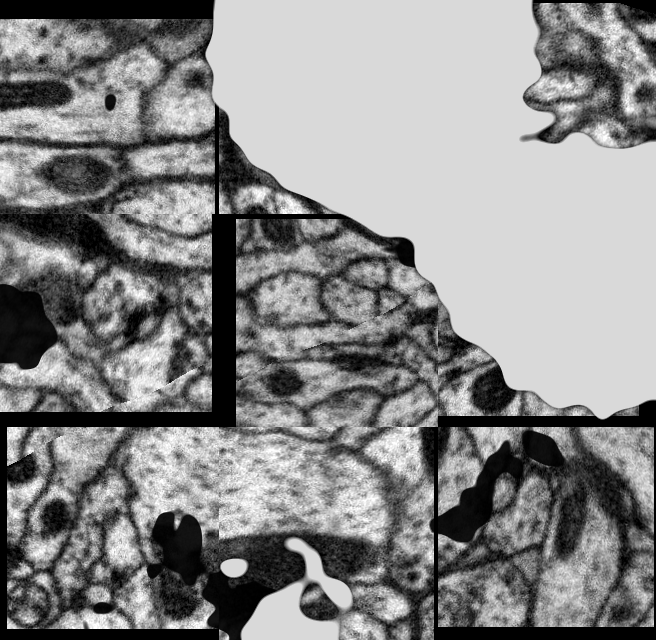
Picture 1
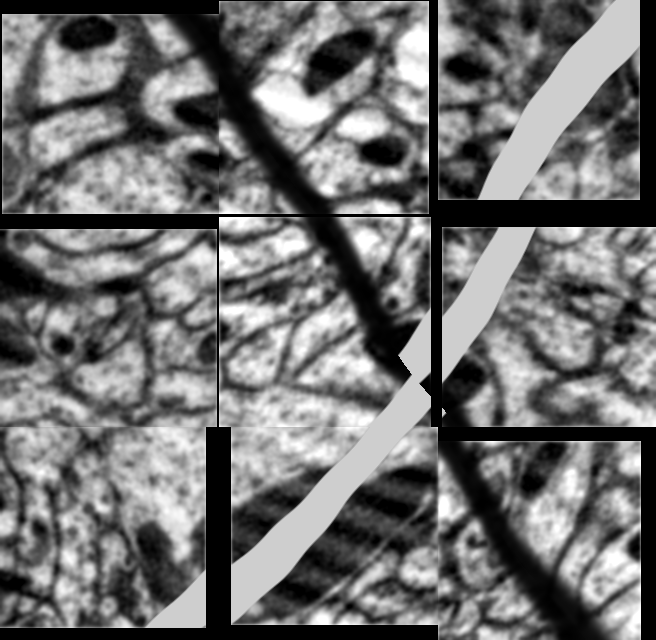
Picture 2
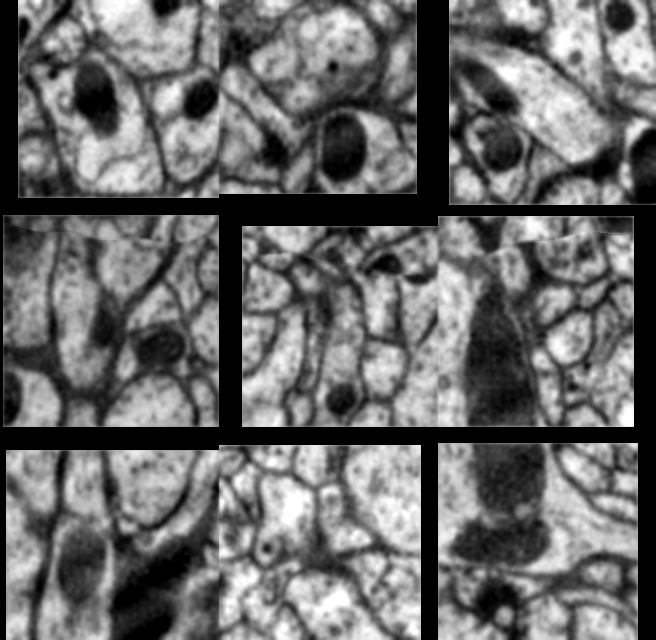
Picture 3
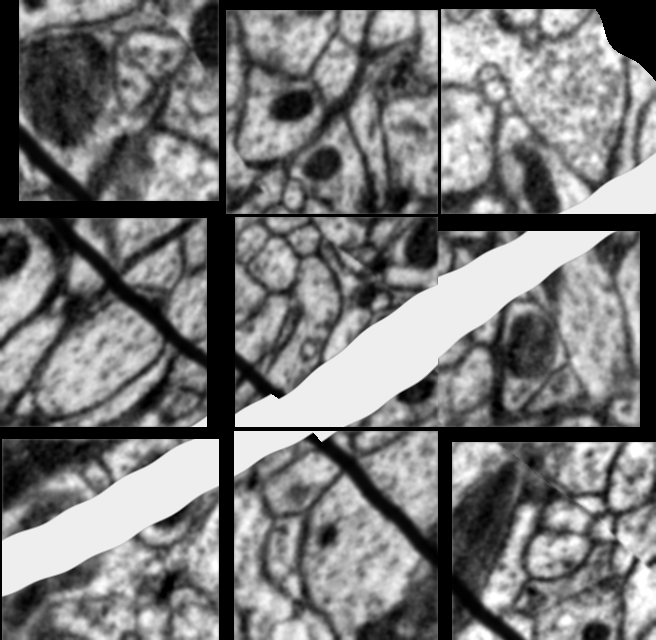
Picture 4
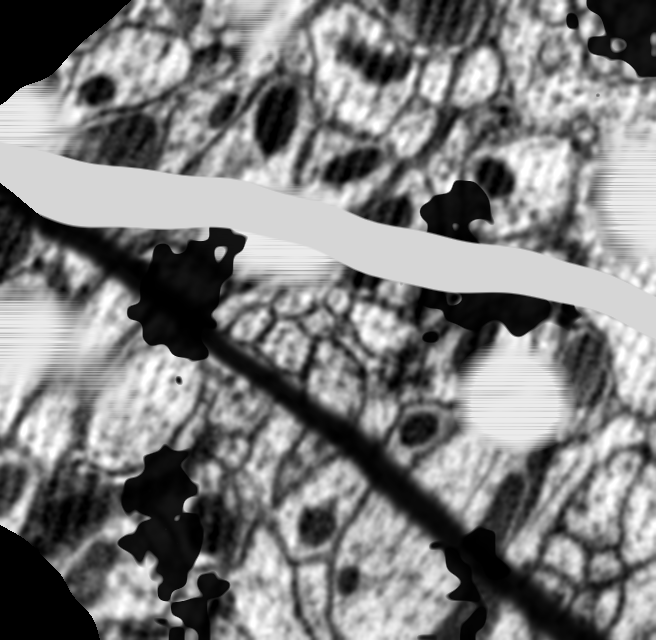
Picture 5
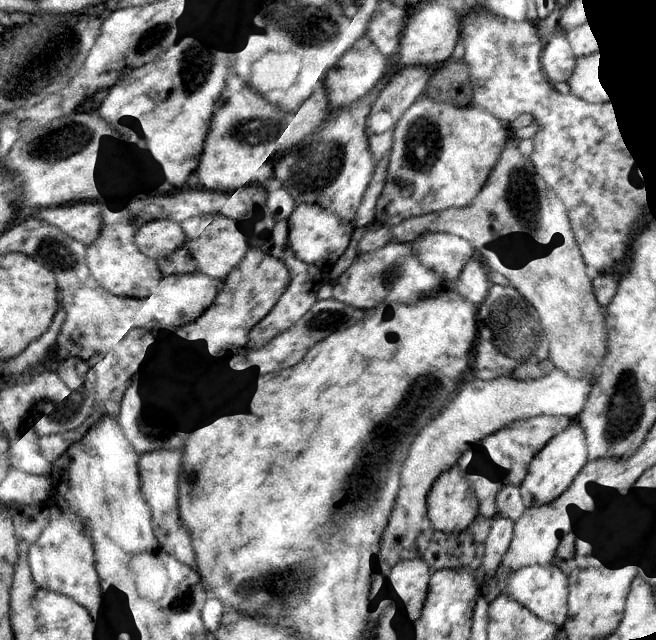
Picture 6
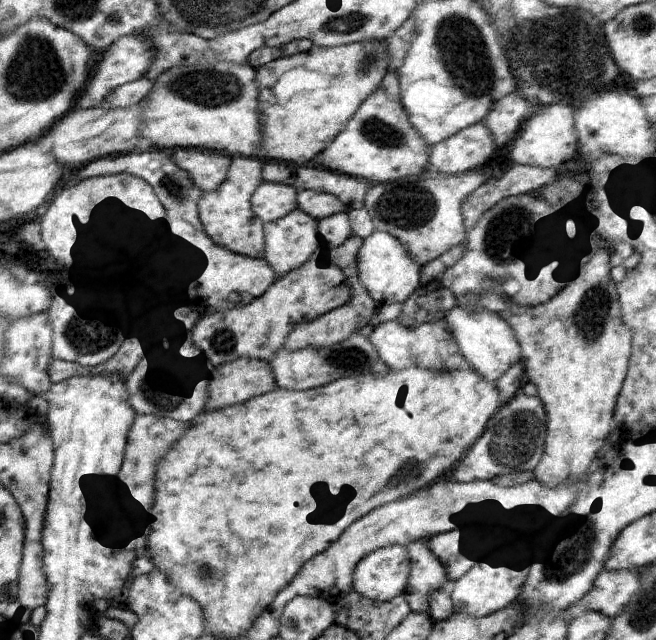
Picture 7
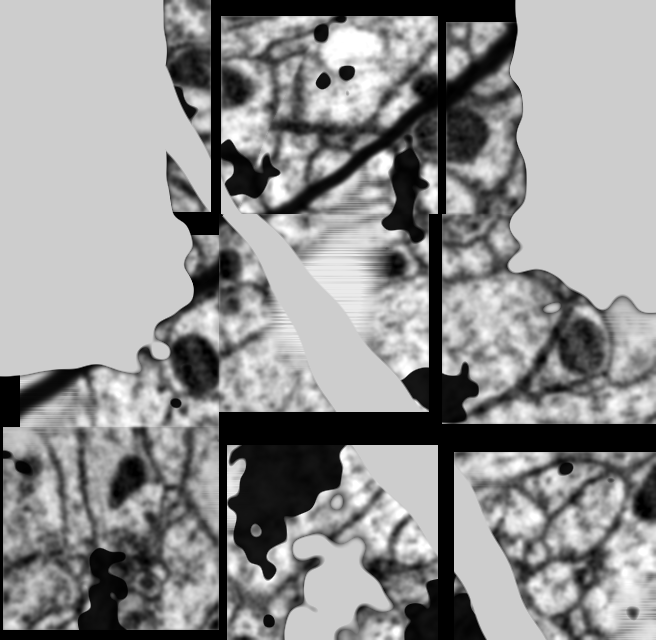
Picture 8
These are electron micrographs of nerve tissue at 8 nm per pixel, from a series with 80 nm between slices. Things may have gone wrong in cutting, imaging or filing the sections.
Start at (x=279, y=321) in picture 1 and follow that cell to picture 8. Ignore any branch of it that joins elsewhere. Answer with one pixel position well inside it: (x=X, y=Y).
(x=284, y=188)

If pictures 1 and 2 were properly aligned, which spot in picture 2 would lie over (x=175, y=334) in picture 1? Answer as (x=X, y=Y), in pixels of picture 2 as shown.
(x=152, y=326)

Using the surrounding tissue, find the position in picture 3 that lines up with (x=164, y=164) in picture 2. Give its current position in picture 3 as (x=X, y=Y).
(x=137, y=377)

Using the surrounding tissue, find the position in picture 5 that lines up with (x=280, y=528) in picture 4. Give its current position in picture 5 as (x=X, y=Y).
(x=304, y=571)

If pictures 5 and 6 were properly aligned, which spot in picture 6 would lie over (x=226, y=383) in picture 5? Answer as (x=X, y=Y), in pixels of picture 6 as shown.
(x=77, y=317)

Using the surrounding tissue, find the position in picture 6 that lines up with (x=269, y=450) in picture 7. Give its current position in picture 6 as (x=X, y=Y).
(x=276, y=436)

